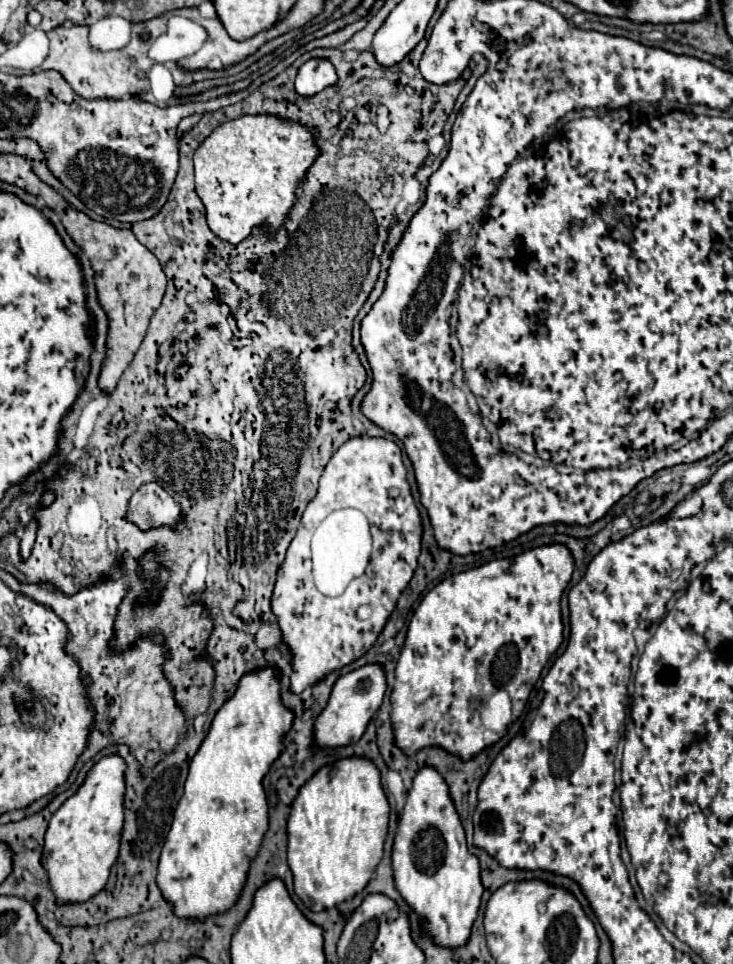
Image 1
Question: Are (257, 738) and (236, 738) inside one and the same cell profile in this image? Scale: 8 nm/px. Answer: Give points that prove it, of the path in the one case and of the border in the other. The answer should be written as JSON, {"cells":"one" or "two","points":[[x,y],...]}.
{"cells":"one","points":[[246,733]]}

